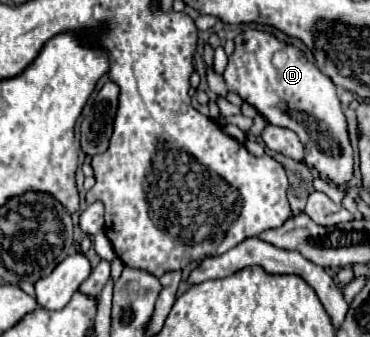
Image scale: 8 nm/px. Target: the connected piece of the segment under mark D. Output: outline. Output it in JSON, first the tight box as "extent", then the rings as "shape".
{"extent":[223,30,353,184],"shape":[[[245,30],[235,38],[235,52],[229,56],[229,64],[223,72],[223,78],[227,82],[227,90],[239,94],[245,102],[257,108],[259,114],[265,116],[265,120],[273,126],[289,128],[293,130],[301,144],[305,146],[305,162],[315,168],[319,174],[327,176],[335,184],[345,184],[353,176],[353,150],[347,136],[347,122],[343,116],[341,102],[335,94],[335,84],[329,76],[325,76],[317,66],[313,66],[301,50],[297,50],[291,44],[279,42],[271,32],[265,30]]]}

